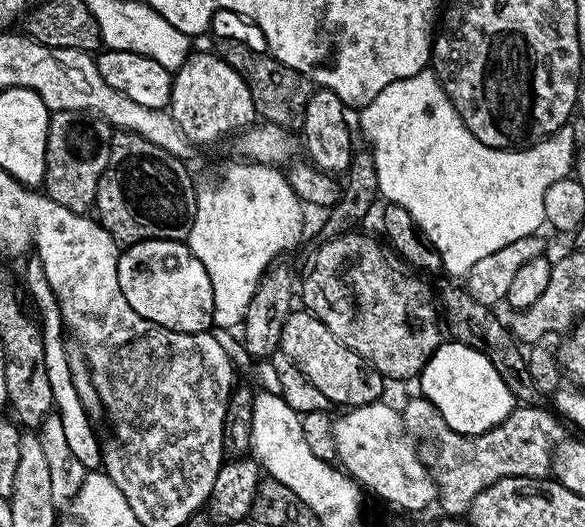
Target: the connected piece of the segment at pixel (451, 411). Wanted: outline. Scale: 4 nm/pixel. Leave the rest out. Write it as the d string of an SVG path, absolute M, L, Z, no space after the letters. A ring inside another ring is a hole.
M441 342L439 350L429 359L418 376L419 394L442 413L448 425L463 435L477 435L494 429L512 411L514 396L506 381L494 369L479 346Z

